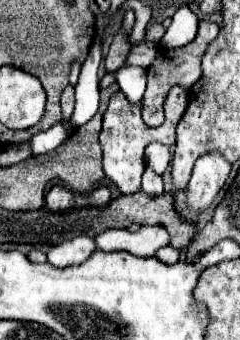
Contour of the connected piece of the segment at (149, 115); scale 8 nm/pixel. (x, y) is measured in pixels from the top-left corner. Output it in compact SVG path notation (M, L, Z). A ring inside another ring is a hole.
M201 21L195 41L191 41L189 45L179 47L179 49L161 49L159 51L155 63L147 69L149 81L147 81L147 91L145 91L145 97L143 97L143 121L149 127L159 127L161 125L163 103L165 103L171 87L179 85L183 89L191 89L191 85L199 81L199 77L201 77L201 57L203 57L207 45L217 37L217 33L219 33L219 25L215 25L211 21Z

